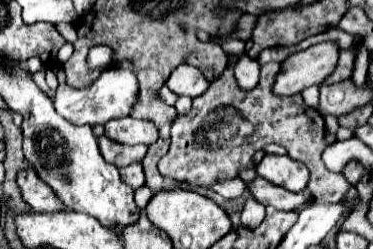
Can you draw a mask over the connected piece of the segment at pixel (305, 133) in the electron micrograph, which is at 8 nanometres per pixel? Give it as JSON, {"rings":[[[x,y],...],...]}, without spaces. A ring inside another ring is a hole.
{"rings":[[[228,53],[228,67],[224,77],[210,83],[210,87],[194,97],[190,113],[178,115],[172,121],[172,145],[168,153],[160,159],[158,169],[162,177],[184,181],[196,187],[210,187],[218,177],[232,179],[240,169],[252,167],[252,155],[268,143],[278,143],[286,147],[292,159],[302,161],[310,169],[308,191],[314,193],[316,201],[342,201],[348,193],[348,181],[340,173],[332,173],[324,167],[320,155],[328,147],[324,141],[324,119],[316,113],[306,113],[306,103],[300,95],[280,97],[272,93],[276,75],[280,73],[280,63],[272,67],[262,67],[260,81],[254,89],[244,91],[238,87],[234,77],[234,66],[238,61],[234,53]],[[244,121],[252,127],[250,133],[244,133]]]}

